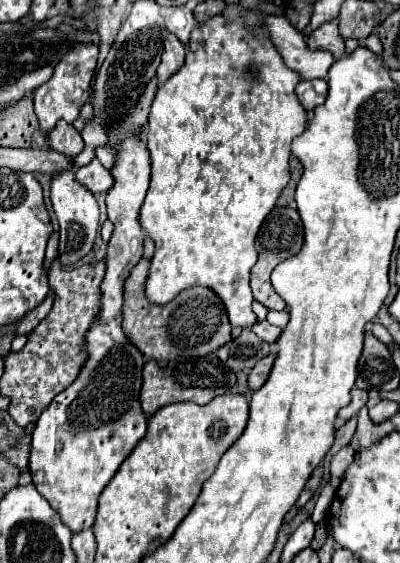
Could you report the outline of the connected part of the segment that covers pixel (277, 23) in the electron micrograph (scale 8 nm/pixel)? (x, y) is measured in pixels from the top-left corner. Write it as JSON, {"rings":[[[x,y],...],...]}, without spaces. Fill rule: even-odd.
{"rings":[[[268,16],[264,22],[270,30],[272,42],[278,46],[286,66],[298,72],[304,80],[326,78],[330,66],[334,64],[334,56],[324,50],[310,50],[306,38],[286,20],[278,16]]]}

